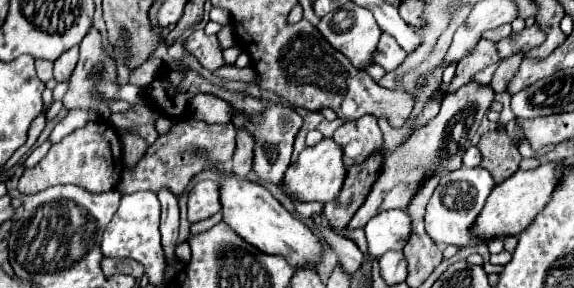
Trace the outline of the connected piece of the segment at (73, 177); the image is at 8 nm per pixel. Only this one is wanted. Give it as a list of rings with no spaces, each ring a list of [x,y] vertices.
[[[88,121],[84,127],[66,135],[60,143],[52,145],[40,163],[22,173],[18,191],[24,195],[40,193],[52,185],[72,183],[80,185],[92,193],[102,193],[116,189],[122,173],[122,143],[120,133],[104,121]]]

